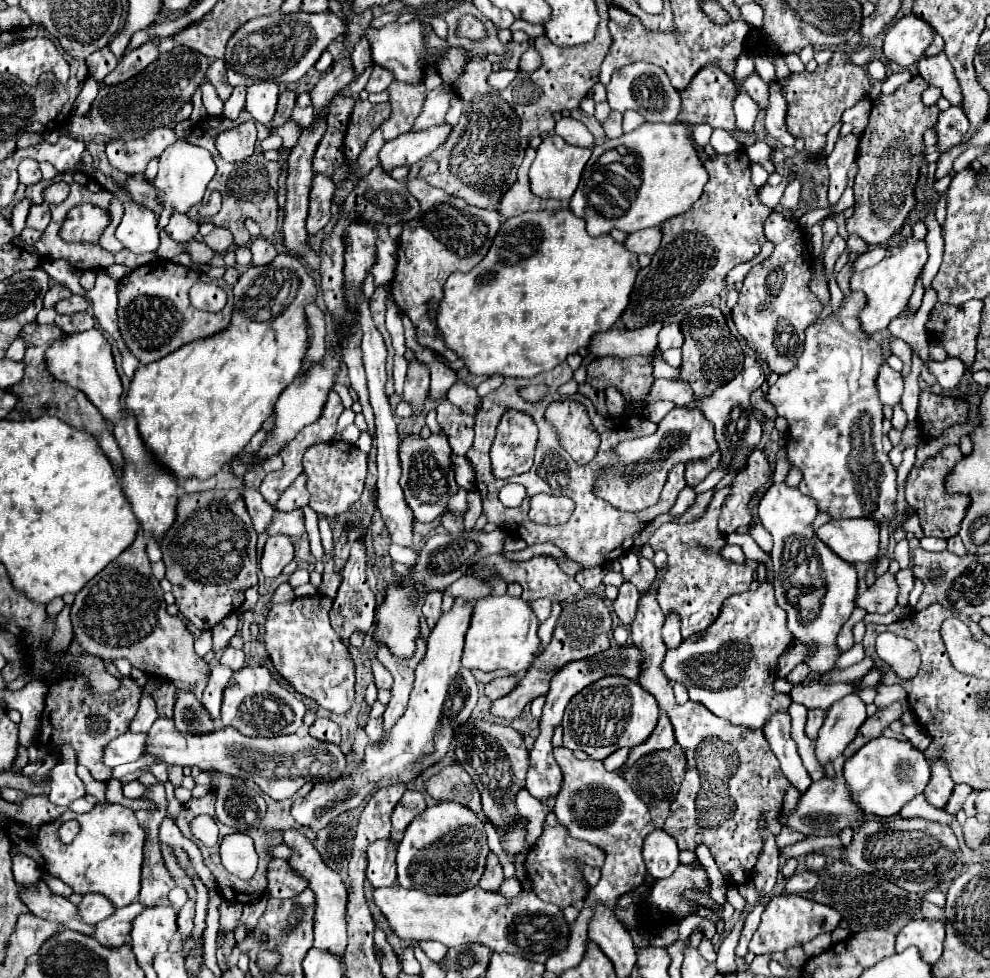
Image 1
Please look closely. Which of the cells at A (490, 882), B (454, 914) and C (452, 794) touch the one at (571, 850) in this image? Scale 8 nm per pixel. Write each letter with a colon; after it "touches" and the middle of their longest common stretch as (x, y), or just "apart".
A: apart
B: touches (545, 900)
C: apart

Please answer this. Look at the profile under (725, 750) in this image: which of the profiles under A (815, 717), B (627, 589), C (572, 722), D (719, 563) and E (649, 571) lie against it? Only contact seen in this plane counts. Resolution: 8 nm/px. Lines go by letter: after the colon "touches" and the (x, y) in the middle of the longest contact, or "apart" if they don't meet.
A: apart
B: touches (635, 611)
C: touches (649, 693)
D: touches (657, 592)
E: touches (651, 584)

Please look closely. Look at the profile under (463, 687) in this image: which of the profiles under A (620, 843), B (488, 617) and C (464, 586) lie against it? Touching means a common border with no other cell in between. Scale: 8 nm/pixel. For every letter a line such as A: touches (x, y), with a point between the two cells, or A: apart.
A: apart
B: touches (464, 638)
C: touches (455, 601)

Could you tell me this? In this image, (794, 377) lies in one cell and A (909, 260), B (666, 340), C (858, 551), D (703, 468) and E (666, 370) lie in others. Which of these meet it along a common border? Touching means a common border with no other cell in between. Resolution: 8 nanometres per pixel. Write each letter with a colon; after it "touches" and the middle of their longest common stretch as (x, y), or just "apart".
A: touches (861, 310)
B: apart
C: touches (857, 517)
D: apart
E: apart

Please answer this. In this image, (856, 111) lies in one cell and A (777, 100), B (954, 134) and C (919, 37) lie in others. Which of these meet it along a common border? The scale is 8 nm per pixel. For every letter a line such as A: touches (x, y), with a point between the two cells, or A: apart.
A: apart
B: apart
C: apart

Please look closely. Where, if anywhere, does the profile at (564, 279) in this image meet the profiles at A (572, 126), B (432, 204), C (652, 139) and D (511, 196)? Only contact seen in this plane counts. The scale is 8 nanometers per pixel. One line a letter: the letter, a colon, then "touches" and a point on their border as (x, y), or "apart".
A: apart
B: touches (443, 293)
C: touches (585, 223)
D: touches (534, 210)

